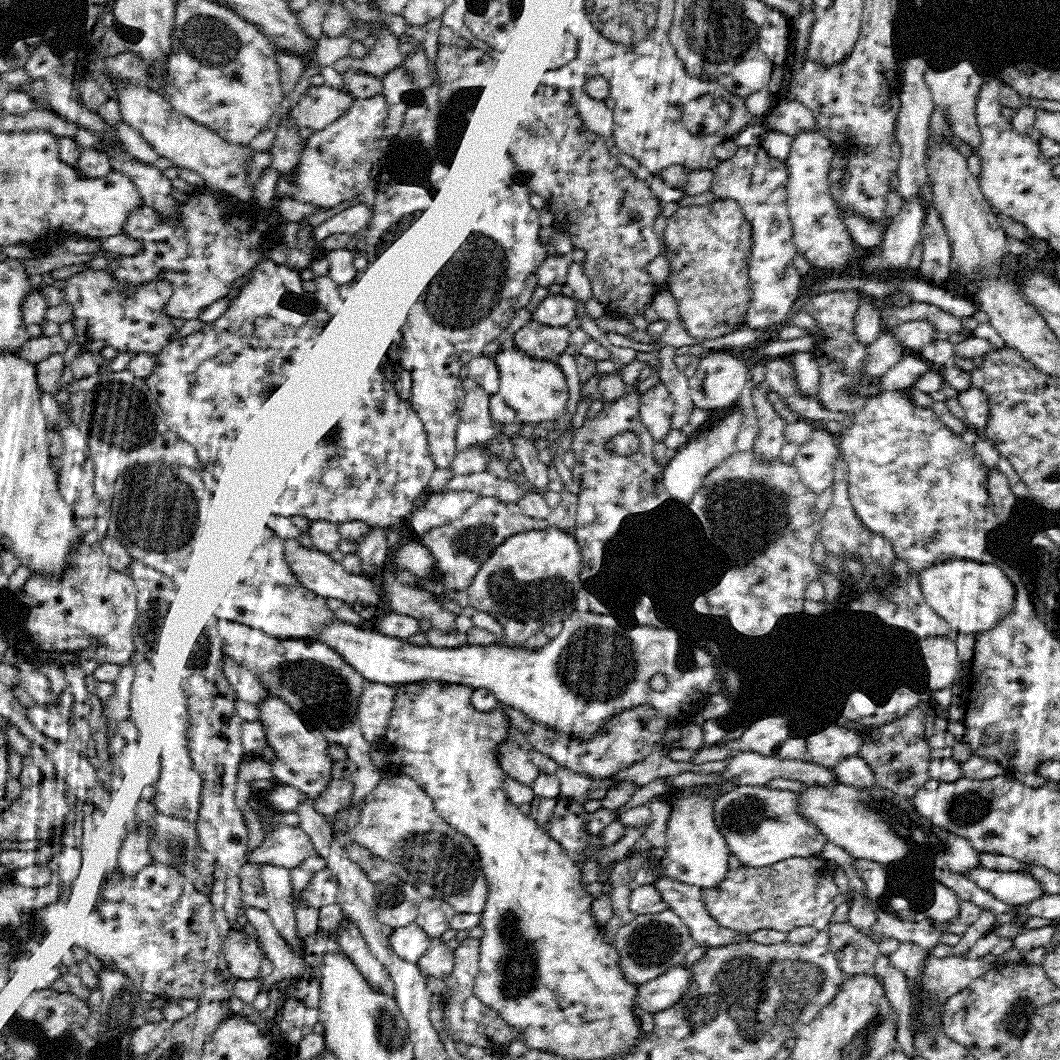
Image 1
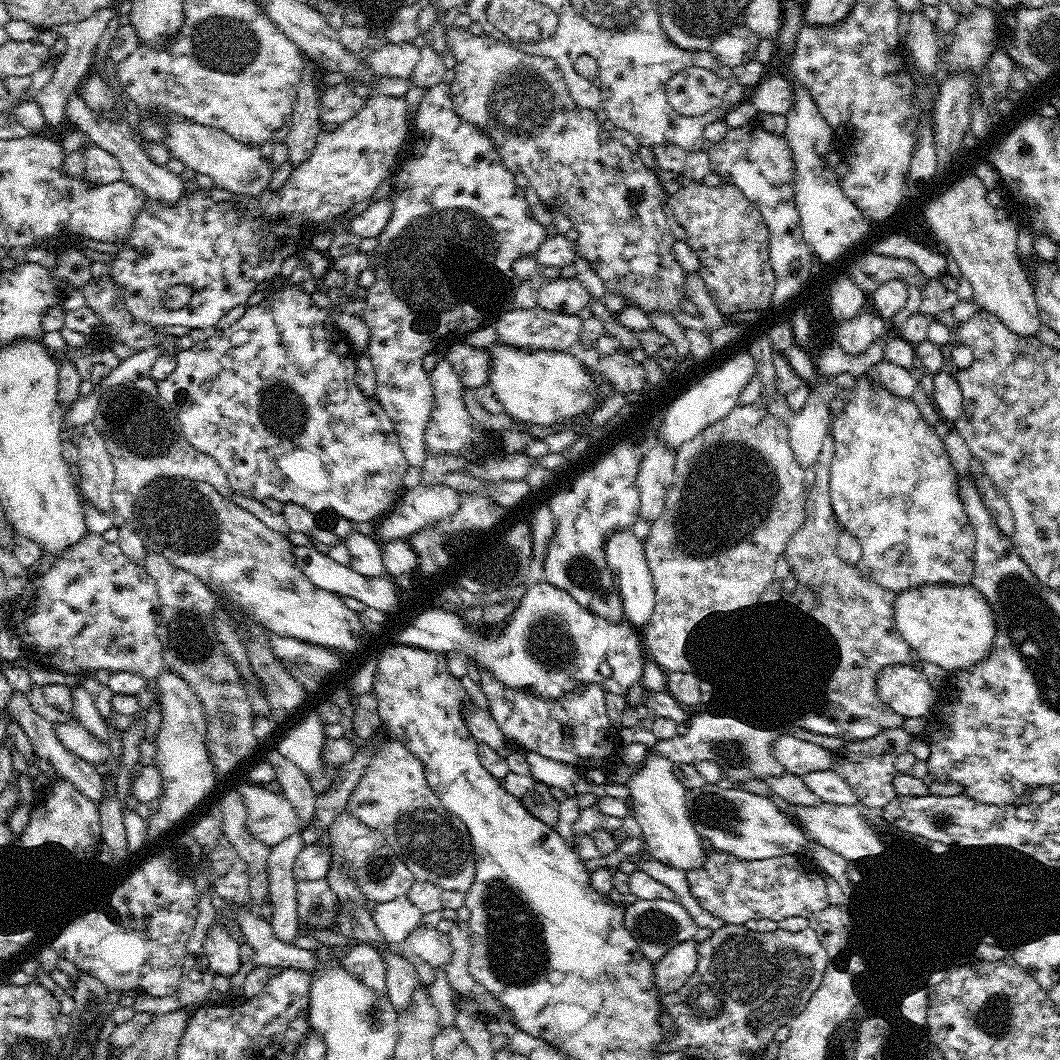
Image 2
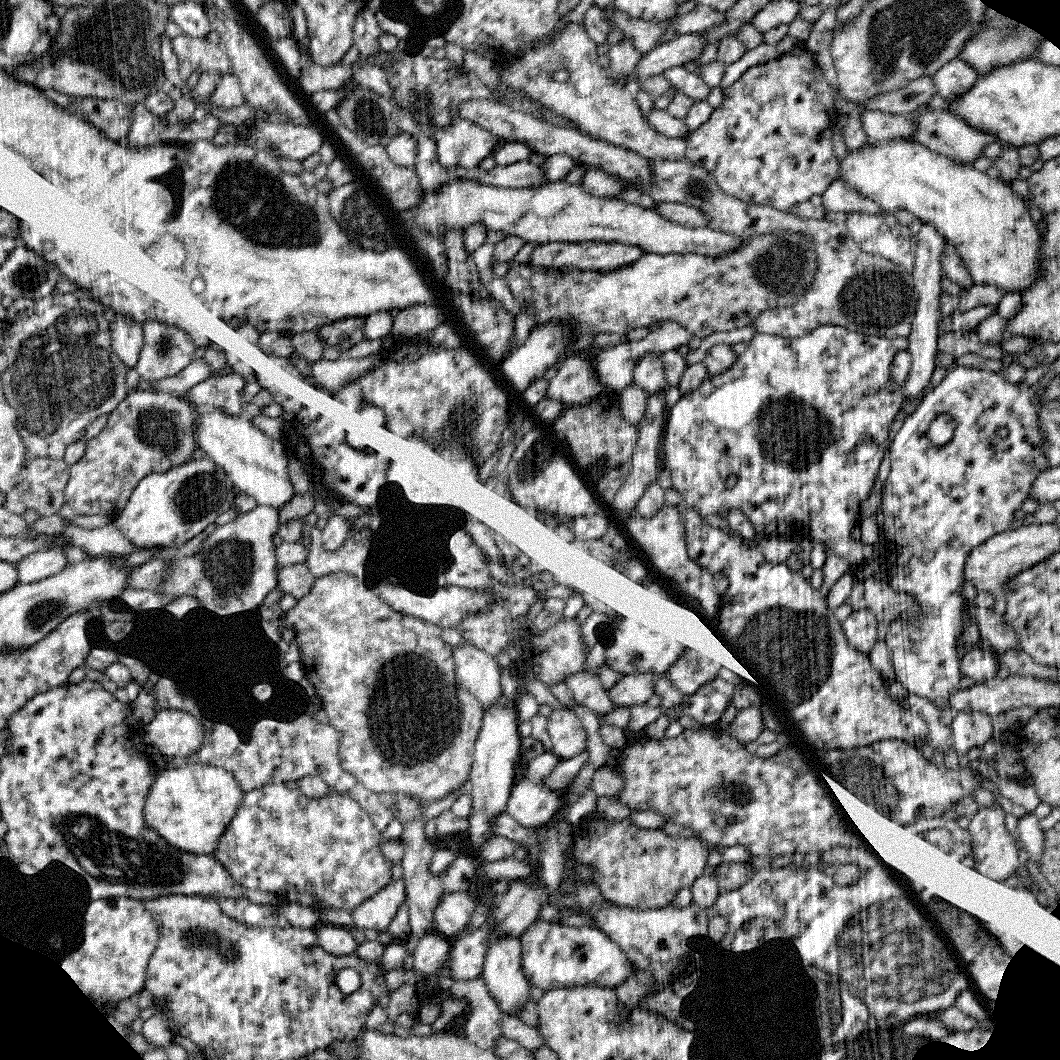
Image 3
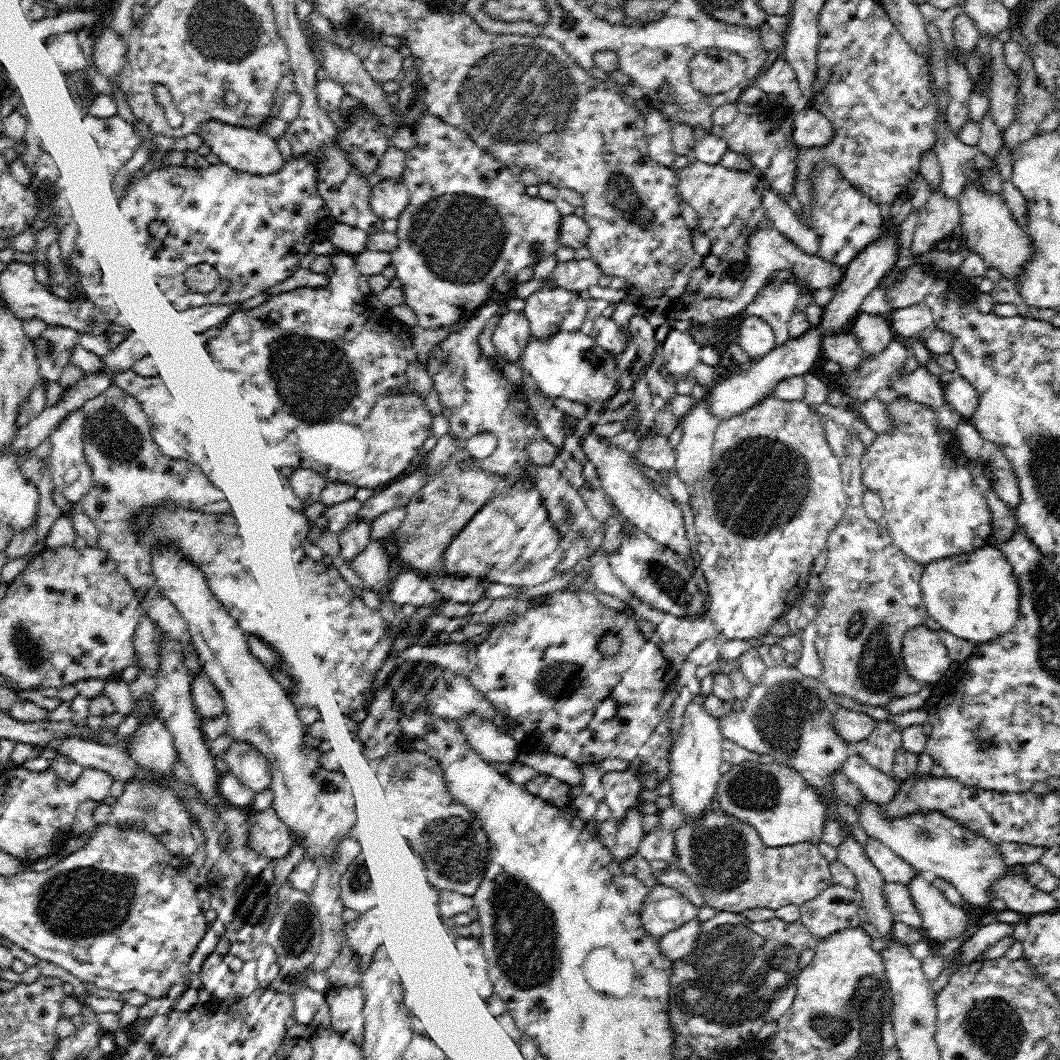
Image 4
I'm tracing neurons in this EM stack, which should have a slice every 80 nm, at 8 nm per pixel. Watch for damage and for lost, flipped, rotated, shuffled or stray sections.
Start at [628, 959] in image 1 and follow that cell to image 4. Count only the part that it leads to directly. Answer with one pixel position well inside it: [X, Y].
[664, 909]

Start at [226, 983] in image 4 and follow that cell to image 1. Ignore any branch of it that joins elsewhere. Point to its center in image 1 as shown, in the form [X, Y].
[242, 952]

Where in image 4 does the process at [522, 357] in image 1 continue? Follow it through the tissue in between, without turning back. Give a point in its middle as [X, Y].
[572, 366]

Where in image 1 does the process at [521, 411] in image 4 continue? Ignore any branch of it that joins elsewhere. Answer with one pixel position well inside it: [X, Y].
[476, 427]

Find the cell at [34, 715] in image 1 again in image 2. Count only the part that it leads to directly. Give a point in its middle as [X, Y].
[79, 740]

